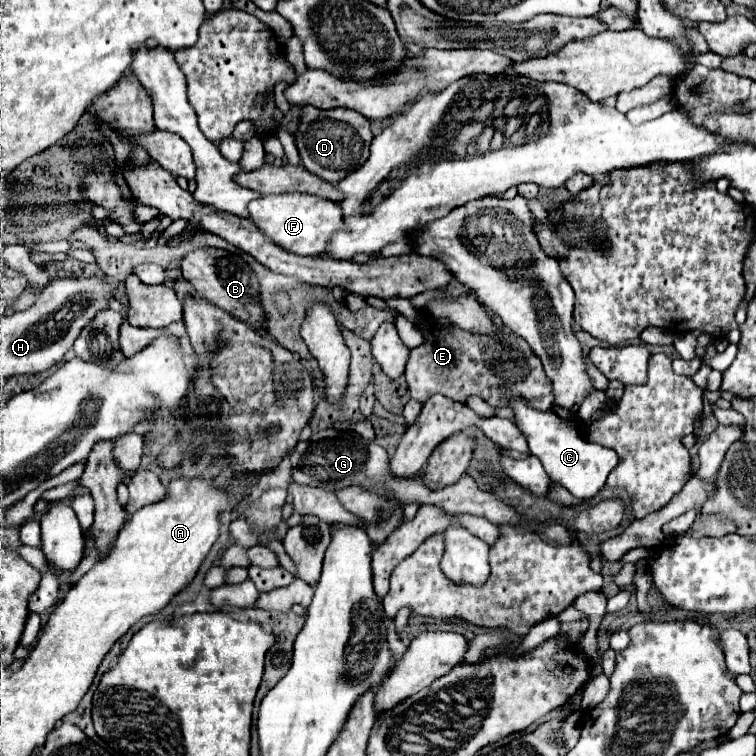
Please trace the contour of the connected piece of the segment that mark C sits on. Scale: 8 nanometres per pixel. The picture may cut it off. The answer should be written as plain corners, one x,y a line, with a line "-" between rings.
512,398
510,408
516,412
516,424
528,440
530,454
540,458
552,482
558,482
570,494
582,500
590,500
600,492
600,488
606,484
608,474
612,472
612,468
616,468
616,462
620,462
620,456
616,456
616,452
600,444
586,442
576,430
566,428
562,424
562,418
558,418
554,412
538,412
530,408
522,398

